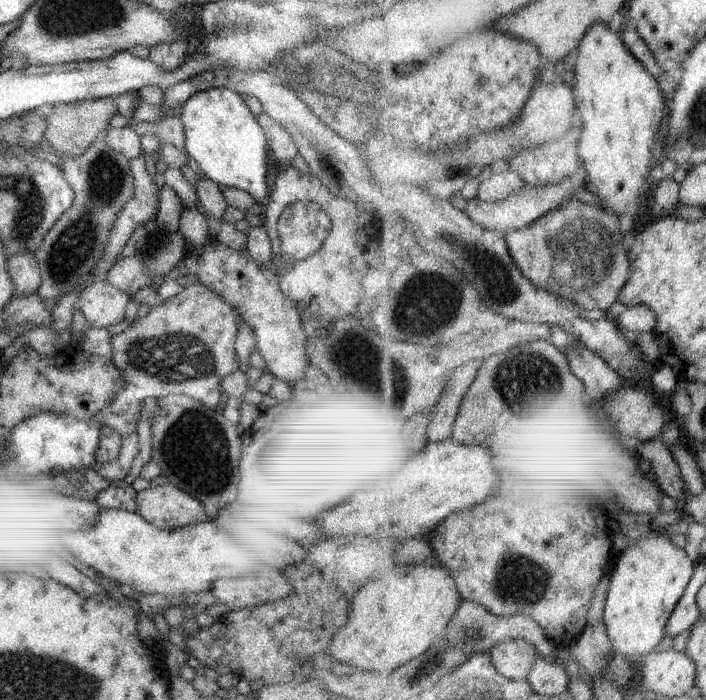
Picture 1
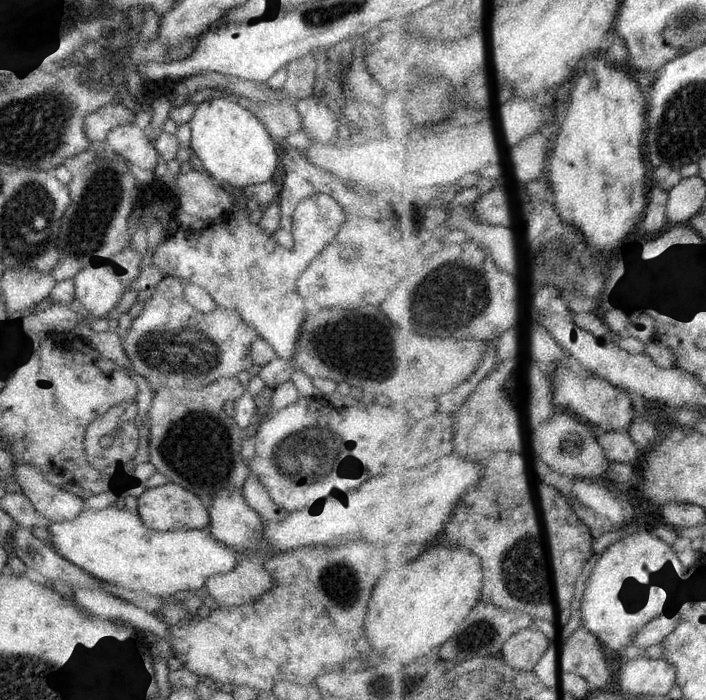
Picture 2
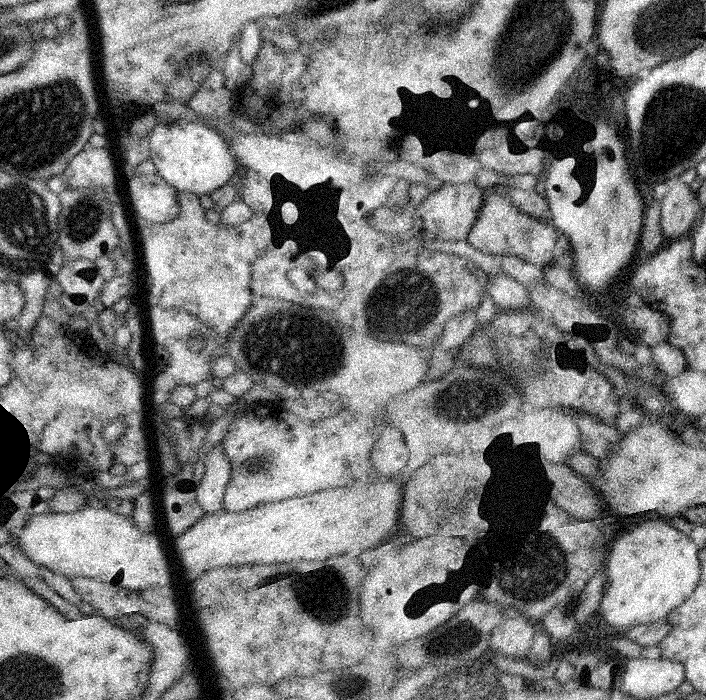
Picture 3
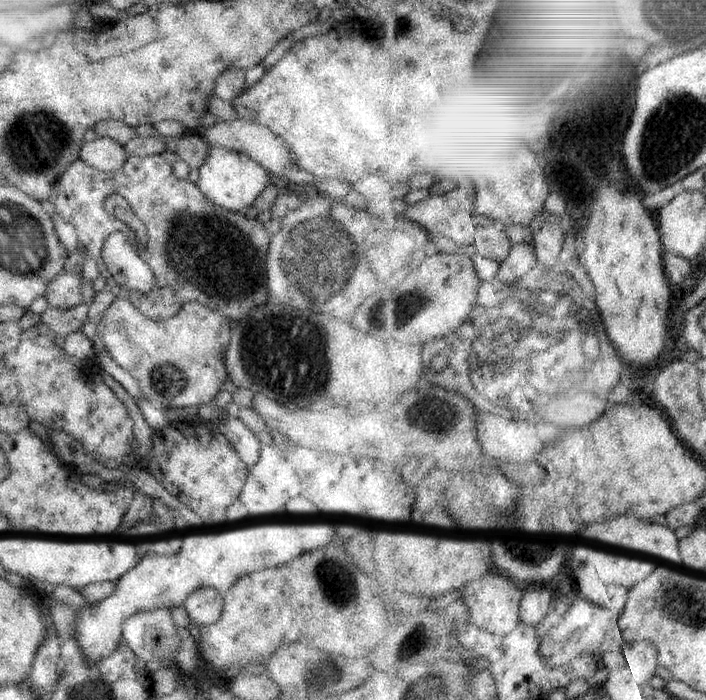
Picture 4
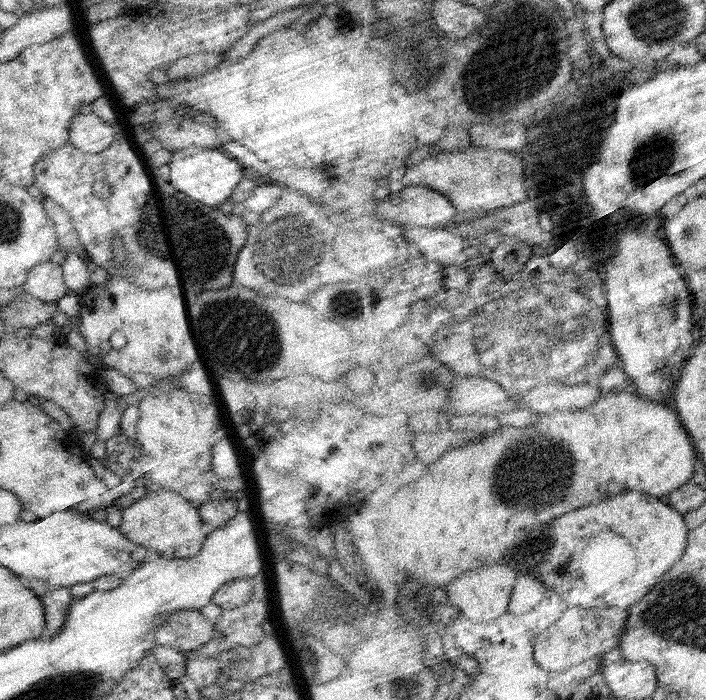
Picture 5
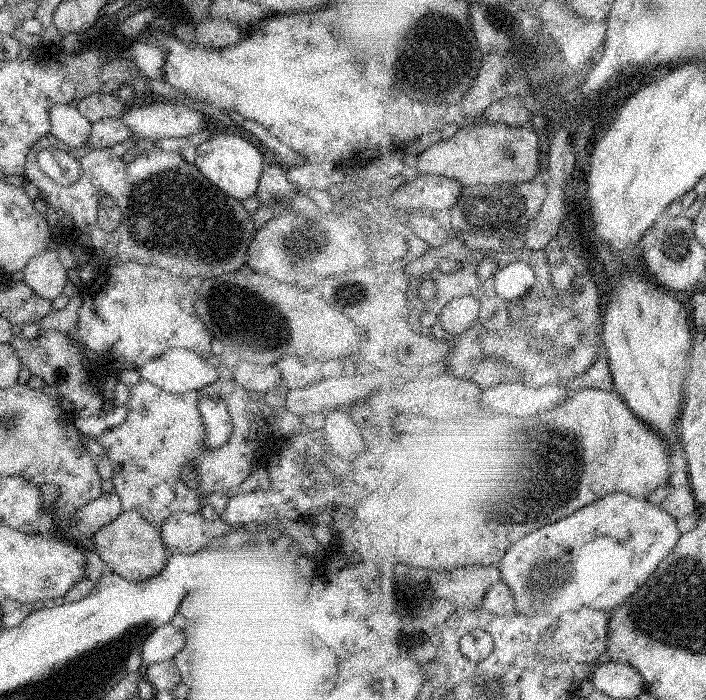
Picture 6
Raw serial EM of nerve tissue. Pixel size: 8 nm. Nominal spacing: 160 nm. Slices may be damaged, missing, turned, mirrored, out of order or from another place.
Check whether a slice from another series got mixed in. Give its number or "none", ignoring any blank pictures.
none

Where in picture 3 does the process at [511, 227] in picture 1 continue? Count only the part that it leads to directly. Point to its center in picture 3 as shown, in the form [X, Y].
[449, 215]

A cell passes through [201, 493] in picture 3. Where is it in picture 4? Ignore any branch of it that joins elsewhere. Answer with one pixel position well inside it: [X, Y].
[248, 448]

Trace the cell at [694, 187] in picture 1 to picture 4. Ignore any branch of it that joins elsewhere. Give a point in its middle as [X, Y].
[685, 224]

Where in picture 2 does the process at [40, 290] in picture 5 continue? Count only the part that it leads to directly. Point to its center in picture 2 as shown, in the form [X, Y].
[98, 290]

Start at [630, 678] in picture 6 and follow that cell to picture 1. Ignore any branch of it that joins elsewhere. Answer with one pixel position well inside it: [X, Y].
[674, 674]

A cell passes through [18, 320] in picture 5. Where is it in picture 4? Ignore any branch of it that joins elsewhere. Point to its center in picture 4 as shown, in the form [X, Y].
[67, 322]

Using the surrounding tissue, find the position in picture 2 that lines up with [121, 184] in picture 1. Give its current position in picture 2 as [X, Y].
[129, 183]

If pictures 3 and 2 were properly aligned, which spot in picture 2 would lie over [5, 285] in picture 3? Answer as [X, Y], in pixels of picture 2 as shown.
[13, 283]

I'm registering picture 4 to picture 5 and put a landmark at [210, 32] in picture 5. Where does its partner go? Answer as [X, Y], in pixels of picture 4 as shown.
[240, 34]

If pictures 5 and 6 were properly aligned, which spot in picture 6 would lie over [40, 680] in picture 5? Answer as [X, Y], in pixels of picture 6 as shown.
[16, 691]

